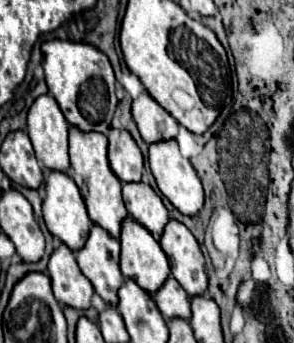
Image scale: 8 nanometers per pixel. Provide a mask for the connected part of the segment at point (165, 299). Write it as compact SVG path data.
M167 277L167 283L163 283L163 287L159 287L159 291L155 291L153 299L165 319L169 319L169 317L189 319L191 317L189 295L171 277Z

